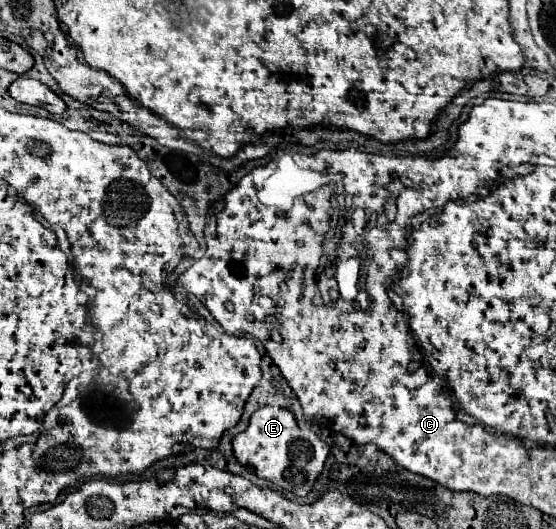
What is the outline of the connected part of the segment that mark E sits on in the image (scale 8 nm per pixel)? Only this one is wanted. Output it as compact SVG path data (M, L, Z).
M265 406L253 412L247 430L233 438L233 452L243 466L251 466L259 478L273 482L279 490L293 492L295 496L307 496L323 470L329 446L315 432L301 430L289 410Z

